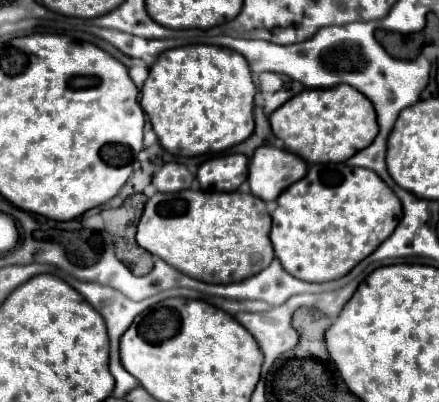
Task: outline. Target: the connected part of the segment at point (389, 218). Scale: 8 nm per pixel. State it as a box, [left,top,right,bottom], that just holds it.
[270,164,402,282]

